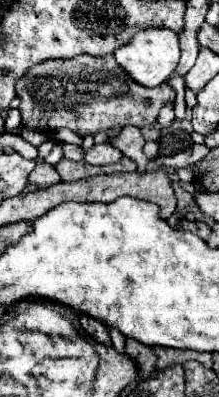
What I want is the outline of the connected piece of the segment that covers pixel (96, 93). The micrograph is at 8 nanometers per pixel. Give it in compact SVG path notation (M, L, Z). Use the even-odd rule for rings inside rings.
M80 54L70 60L46 60L30 66L16 82L16 96L20 98L22 126L46 132L46 128L68 128L84 138L114 126L152 126L164 104L174 102L174 90L168 84L144 88L130 80L130 76L116 64L112 56L94 58Z

